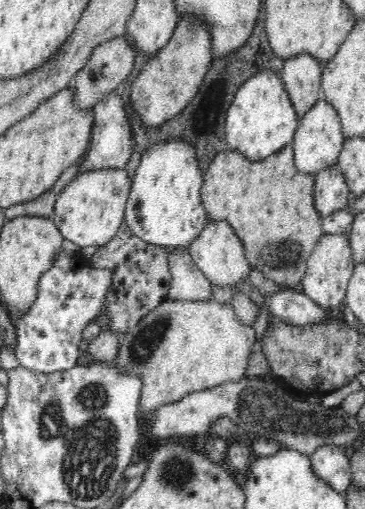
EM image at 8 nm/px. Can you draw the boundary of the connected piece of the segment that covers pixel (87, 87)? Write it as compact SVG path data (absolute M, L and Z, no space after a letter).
M120 36L118 39L112 39L98 45L93 50L84 69L70 83L75 93L76 106L79 109L93 109L102 97L116 91L120 85L126 82L128 75L134 69L134 50L129 39L124 41Z

